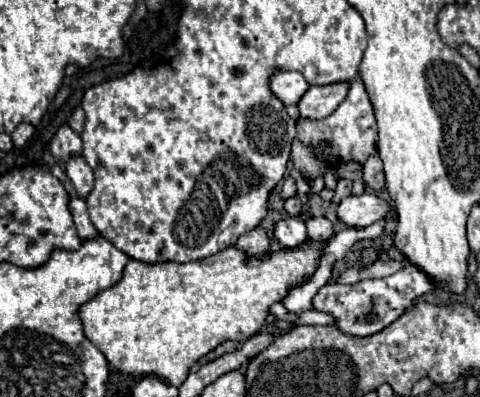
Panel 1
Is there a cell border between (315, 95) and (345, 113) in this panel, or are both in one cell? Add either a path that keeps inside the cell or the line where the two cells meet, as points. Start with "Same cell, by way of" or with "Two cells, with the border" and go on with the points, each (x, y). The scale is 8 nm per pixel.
Two cells, with the border (300, 118), (323, 120), (326, 116), (332, 114), (340, 105), (340, 102), (348, 95), (349, 83)

